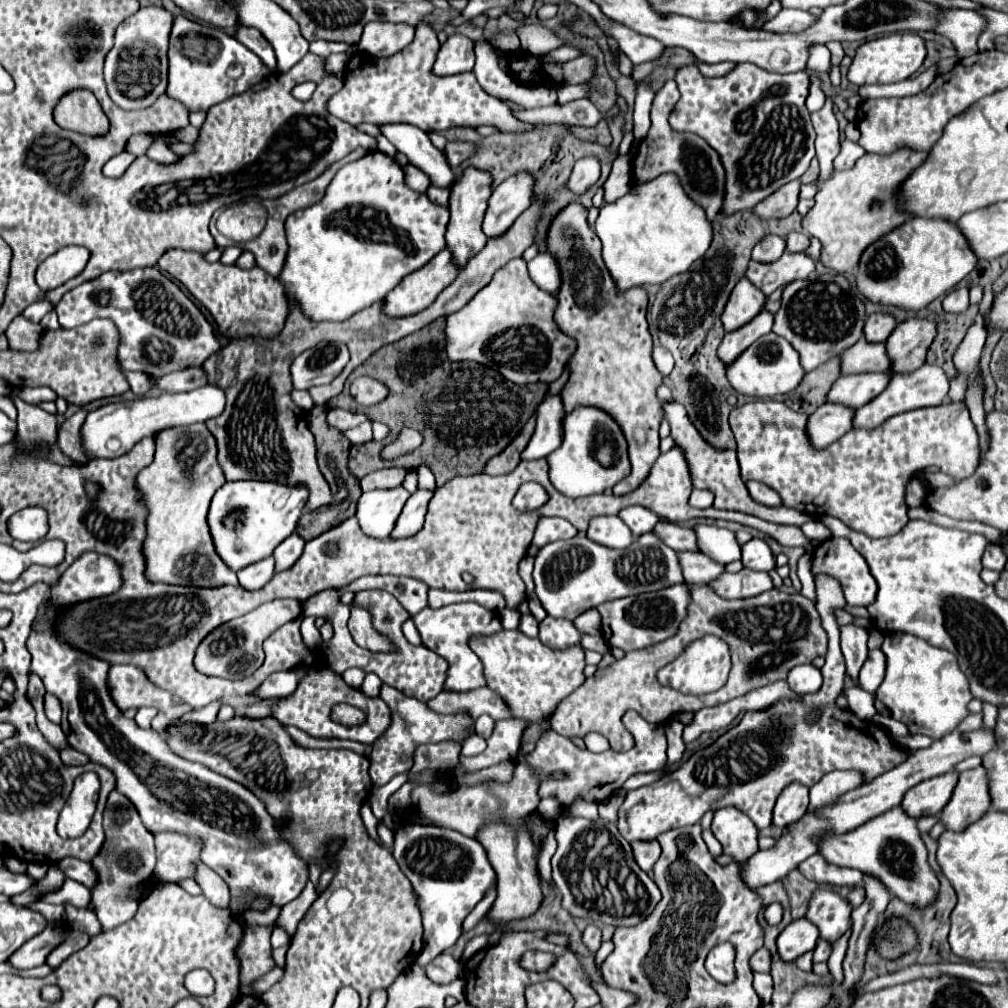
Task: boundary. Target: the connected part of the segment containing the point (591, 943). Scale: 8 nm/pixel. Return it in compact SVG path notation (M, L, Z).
M587 925L583 931L583 943L589 947L589 951L597 951L601 945L601 929L597 925Z

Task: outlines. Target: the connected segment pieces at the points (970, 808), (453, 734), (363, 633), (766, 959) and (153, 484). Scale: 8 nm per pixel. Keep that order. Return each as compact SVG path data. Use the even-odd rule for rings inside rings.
M983 765L959 773L959 783L953 791L951 801L945 805L939 819L947 829L963 831L967 825L987 813L991 805L989 777Z
M381 685L379 697L389 705L391 709L391 727L375 741L371 755L369 755L369 777L373 787L381 787L387 781L391 781L397 773L409 771L413 765L413 749L417 743L441 743L441 741L454 740L461 746L467 739L467 731L473 725L473 719L467 713L455 713L455 715L441 715L429 709L423 701L415 697L407 697L401 691L397 691L391 685Z
M355 605L351 609L349 631L353 633L353 641L359 647L369 651L391 651L393 649L389 639L373 627L371 615L361 605Z
M761 947L757 953L753 953L751 969L761 971L761 973L771 973L771 953L765 947Z
M205 423L163 429L155 435L157 451L149 467L145 467L137 485L149 507L147 519L147 577L169 585L227 585L235 581L235 573L217 555L207 523L211 497L225 483L223 469L217 463L217 443Z

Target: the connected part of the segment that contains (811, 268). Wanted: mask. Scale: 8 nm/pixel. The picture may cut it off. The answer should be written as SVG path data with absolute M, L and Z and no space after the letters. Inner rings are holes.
M783 253L783 257L773 265L751 261L747 279L765 295L771 295L775 289L789 285L795 279L805 279L811 273L815 273L815 259L811 259L807 253Z

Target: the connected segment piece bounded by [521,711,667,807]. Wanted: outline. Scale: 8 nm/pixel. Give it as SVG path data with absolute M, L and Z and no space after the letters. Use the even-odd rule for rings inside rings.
M627 711L623 717L623 723L629 731L633 731L633 737L635 737L635 747L627 753L615 753L615 751L591 753L587 749L579 749L573 741L553 733L551 729L545 731L537 741L535 751L521 759L521 761L529 761L529 765L533 765L541 773L539 795L541 797L555 795L561 801L561 805L567 807L575 801L577 795L585 795L593 787L603 787L607 783L615 783L615 789L619 789L635 773L663 769L665 761L667 761L667 755L665 755L667 739L663 733L663 725L649 725L635 711ZM557 769L565 769L565 773L569 773L569 777L565 777L565 781L549 781L549 773L557 771Z

